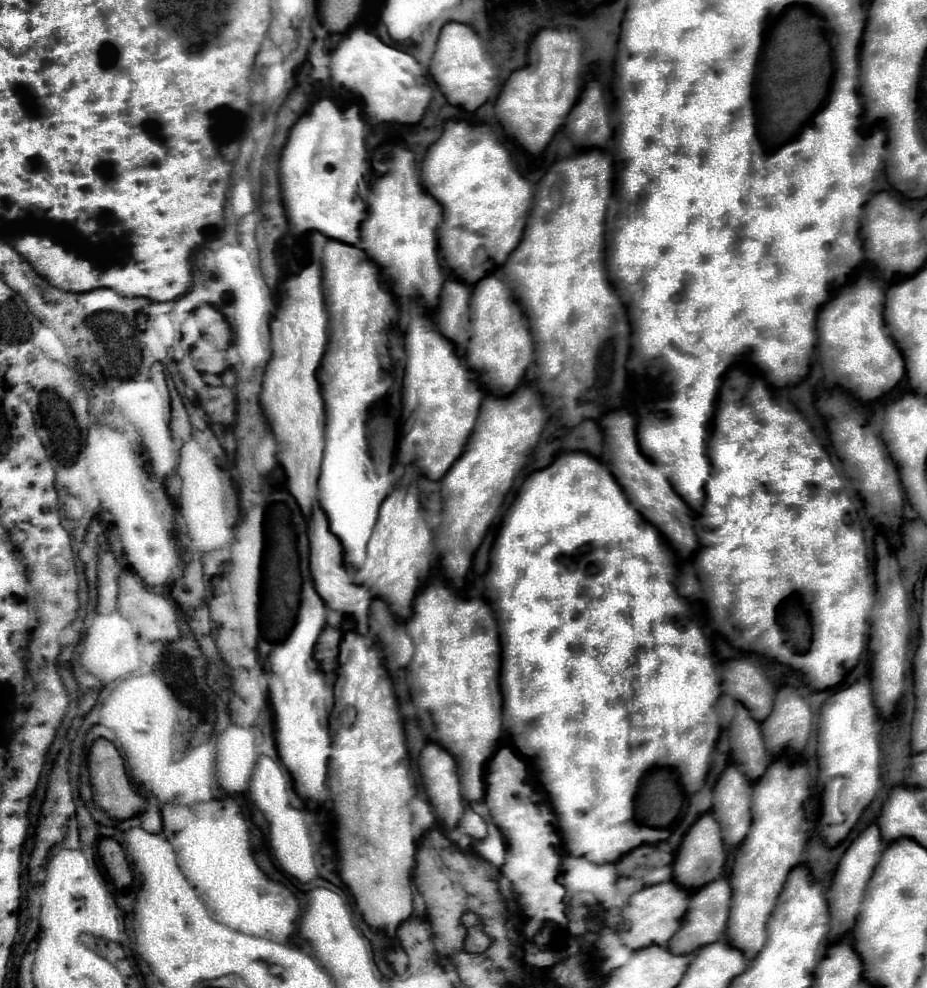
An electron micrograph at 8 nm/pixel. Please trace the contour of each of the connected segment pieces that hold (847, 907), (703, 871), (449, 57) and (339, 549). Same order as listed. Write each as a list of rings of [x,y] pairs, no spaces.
[[[869,825],[865,831],[861,831],[851,841],[847,851],[843,853],[843,857],[841,857],[837,869],[835,869],[835,875],[833,875],[833,885],[831,885],[829,893],[827,893],[829,911],[831,911],[831,917],[833,917],[833,921],[831,921],[831,935],[829,935],[831,941],[837,941],[845,931],[849,931],[855,925],[855,919],[857,919],[857,913],[859,913],[859,903],[863,901],[867,881],[871,879],[873,869],[875,869],[885,845],[887,843],[881,837],[879,827],[877,825]]]
[[[703,813],[693,827],[689,829],[689,833],[685,835],[677,859],[673,863],[673,881],[675,883],[687,883],[687,889],[699,889],[703,887],[703,883],[709,883],[711,879],[717,879],[723,871],[725,865],[725,849],[723,849],[723,841],[721,841],[721,829],[719,823],[715,821],[713,813]]]
[[[447,21],[441,27],[435,55],[429,63],[429,73],[433,75],[435,83],[439,85],[441,93],[447,97],[451,105],[461,105],[467,111],[475,111],[485,101],[493,99],[497,87],[497,69],[491,57],[485,51],[483,39],[479,33],[465,23]]]
[[[315,507],[309,517],[309,543],[311,543],[309,567],[311,567],[313,581],[315,581],[315,589],[319,591],[319,595],[323,595],[323,601],[327,603],[329,609],[339,611],[341,615],[349,615],[355,621],[355,631],[367,633],[367,611],[369,611],[369,603],[373,595],[367,587],[353,583],[351,571],[347,569],[343,561],[343,545],[339,537],[331,533],[327,515],[321,507]]]

